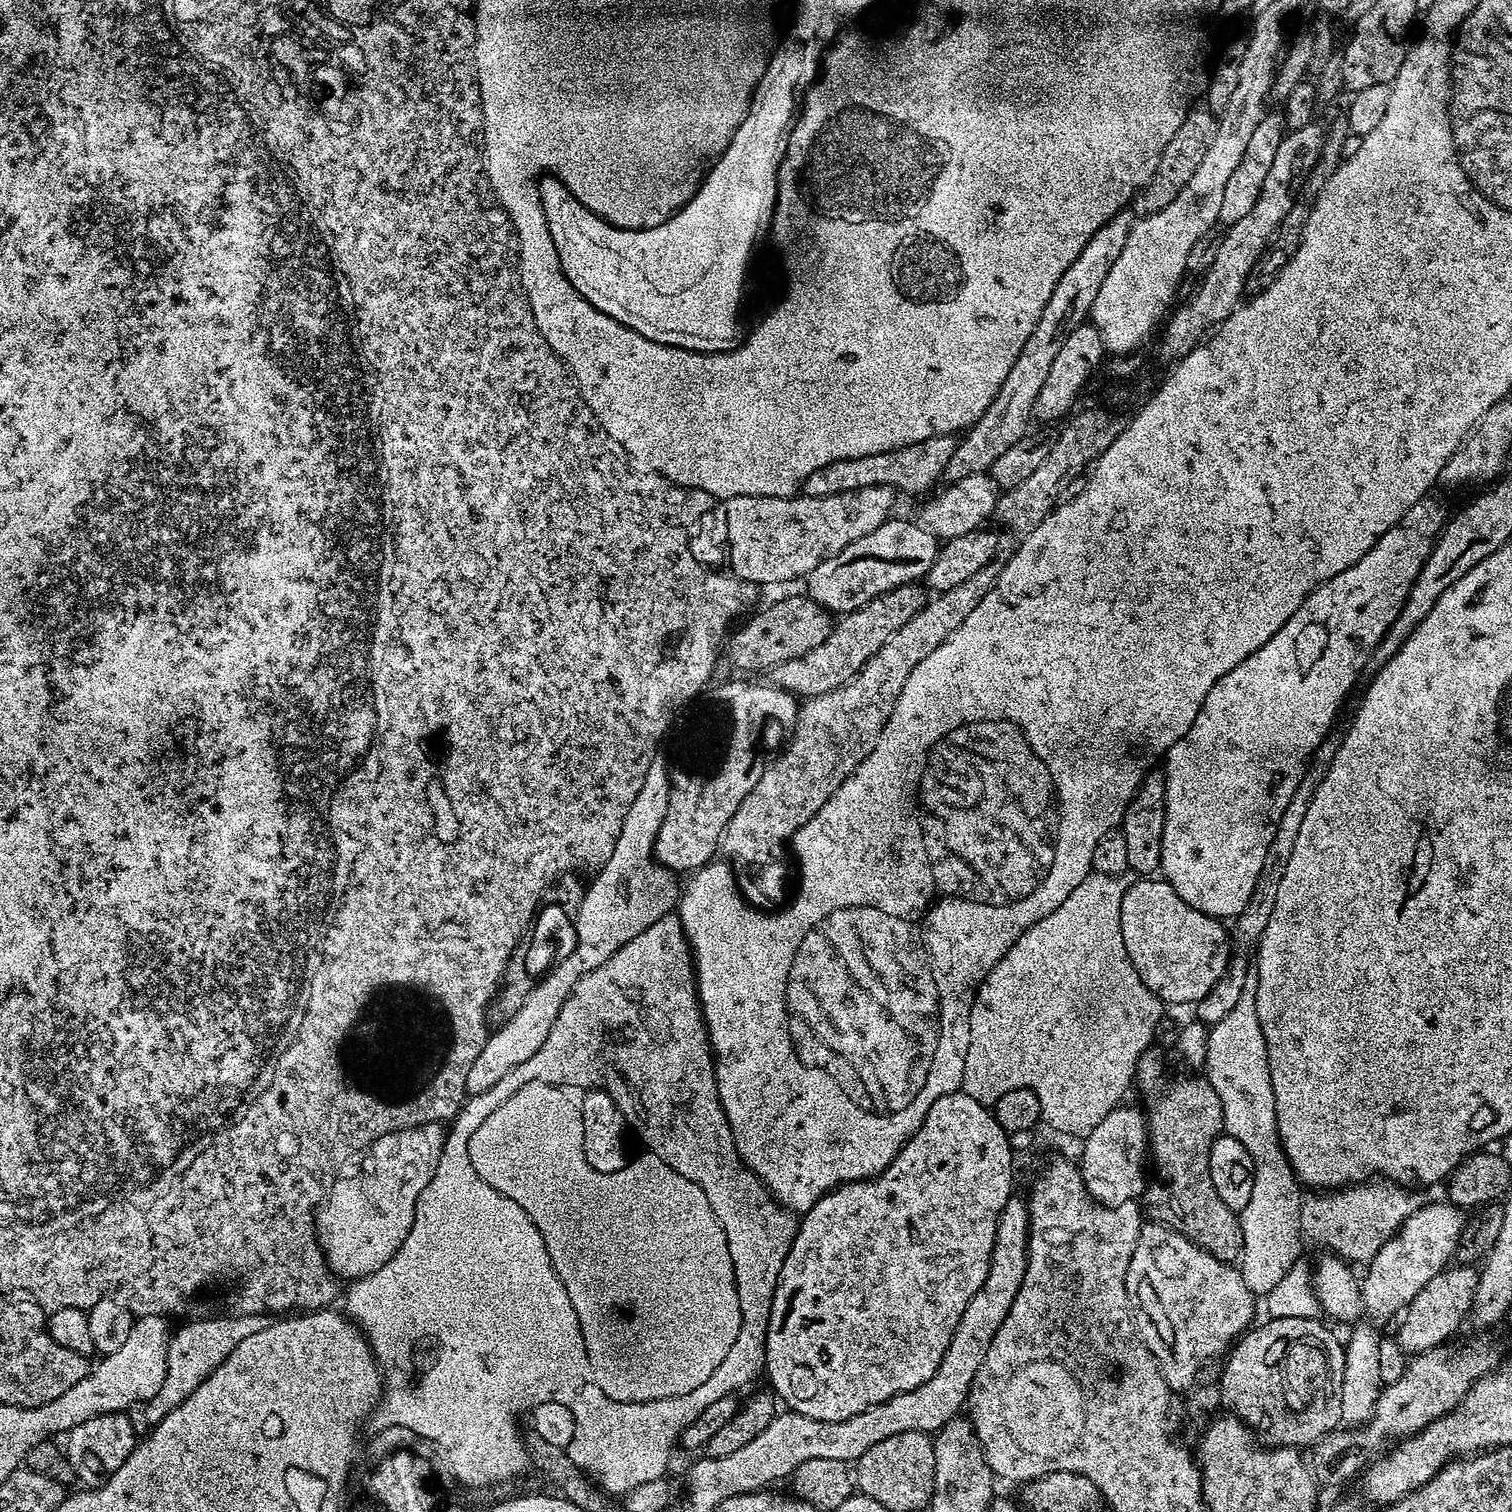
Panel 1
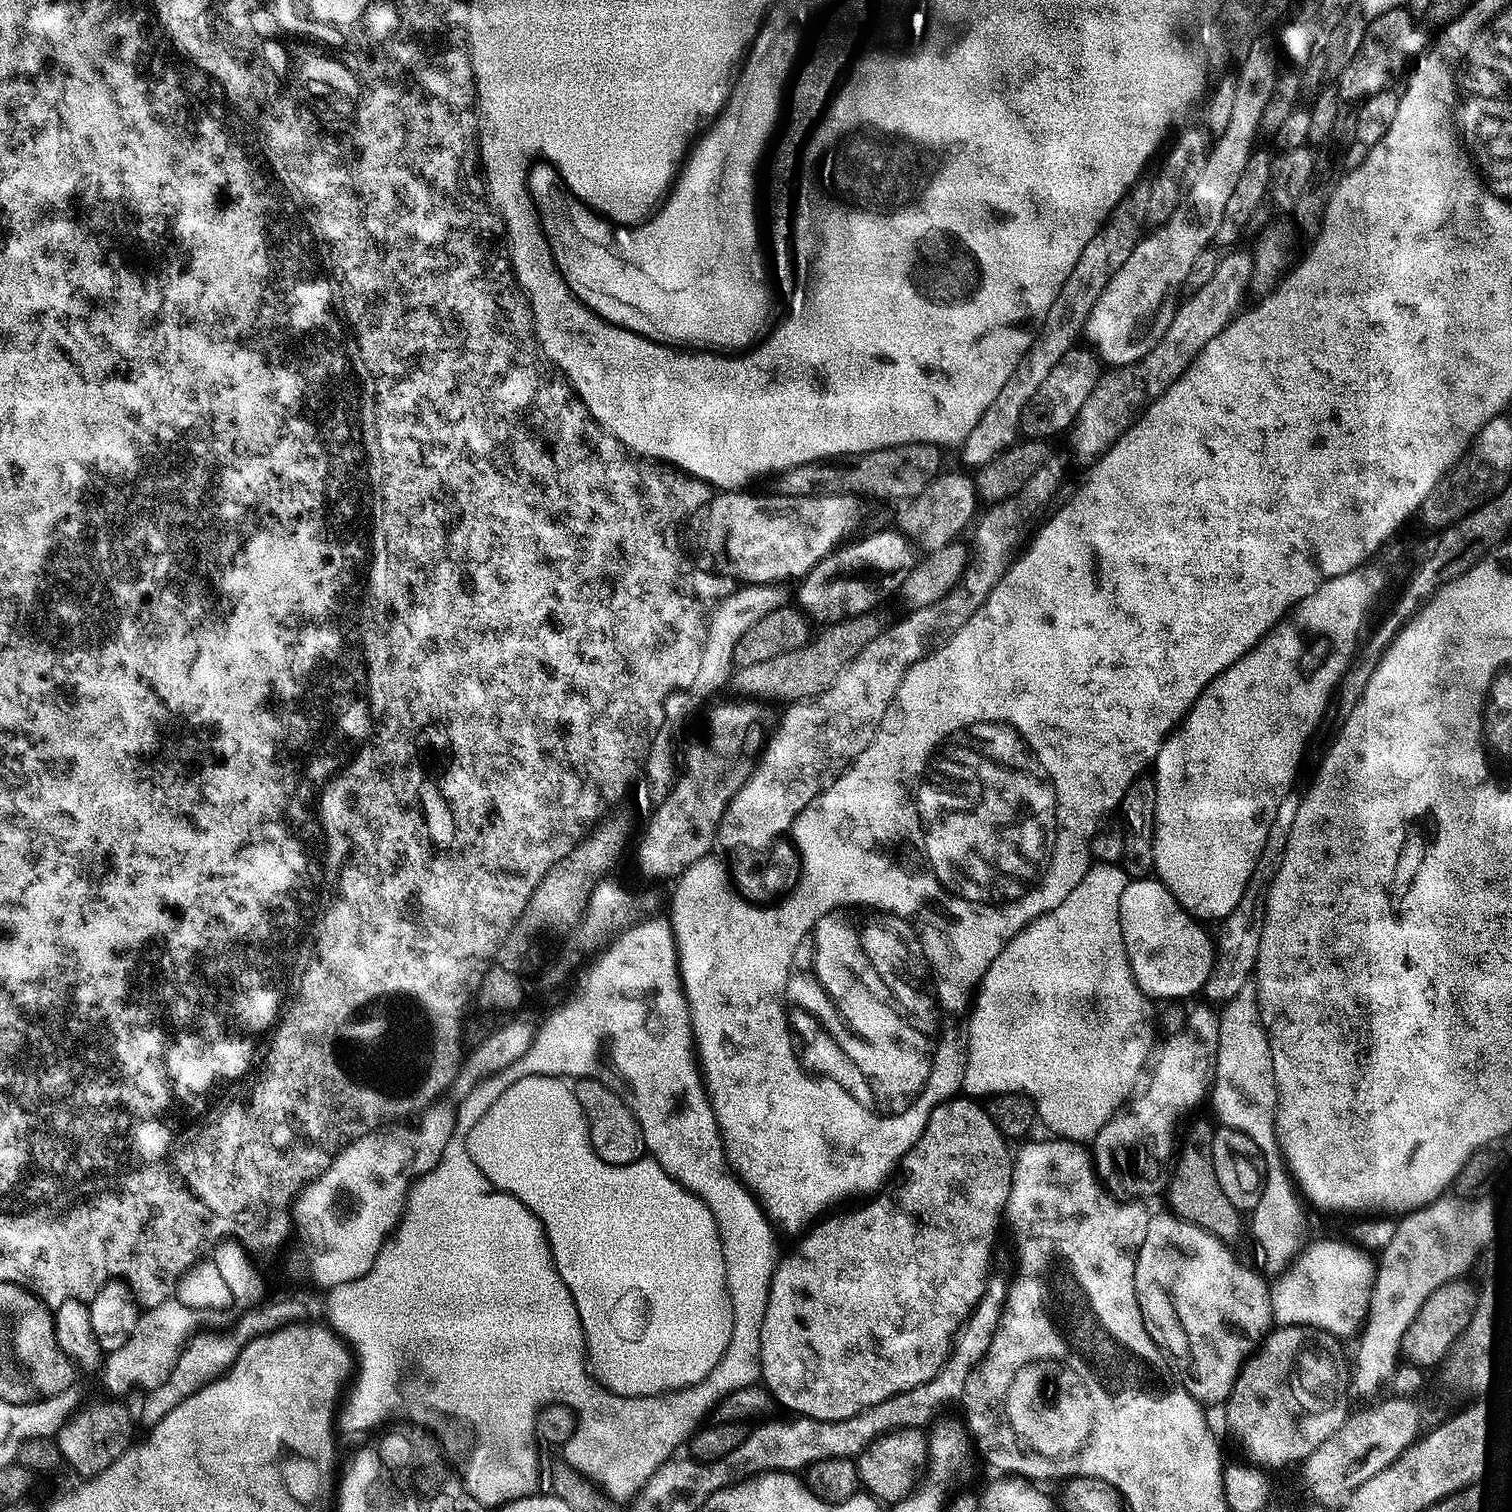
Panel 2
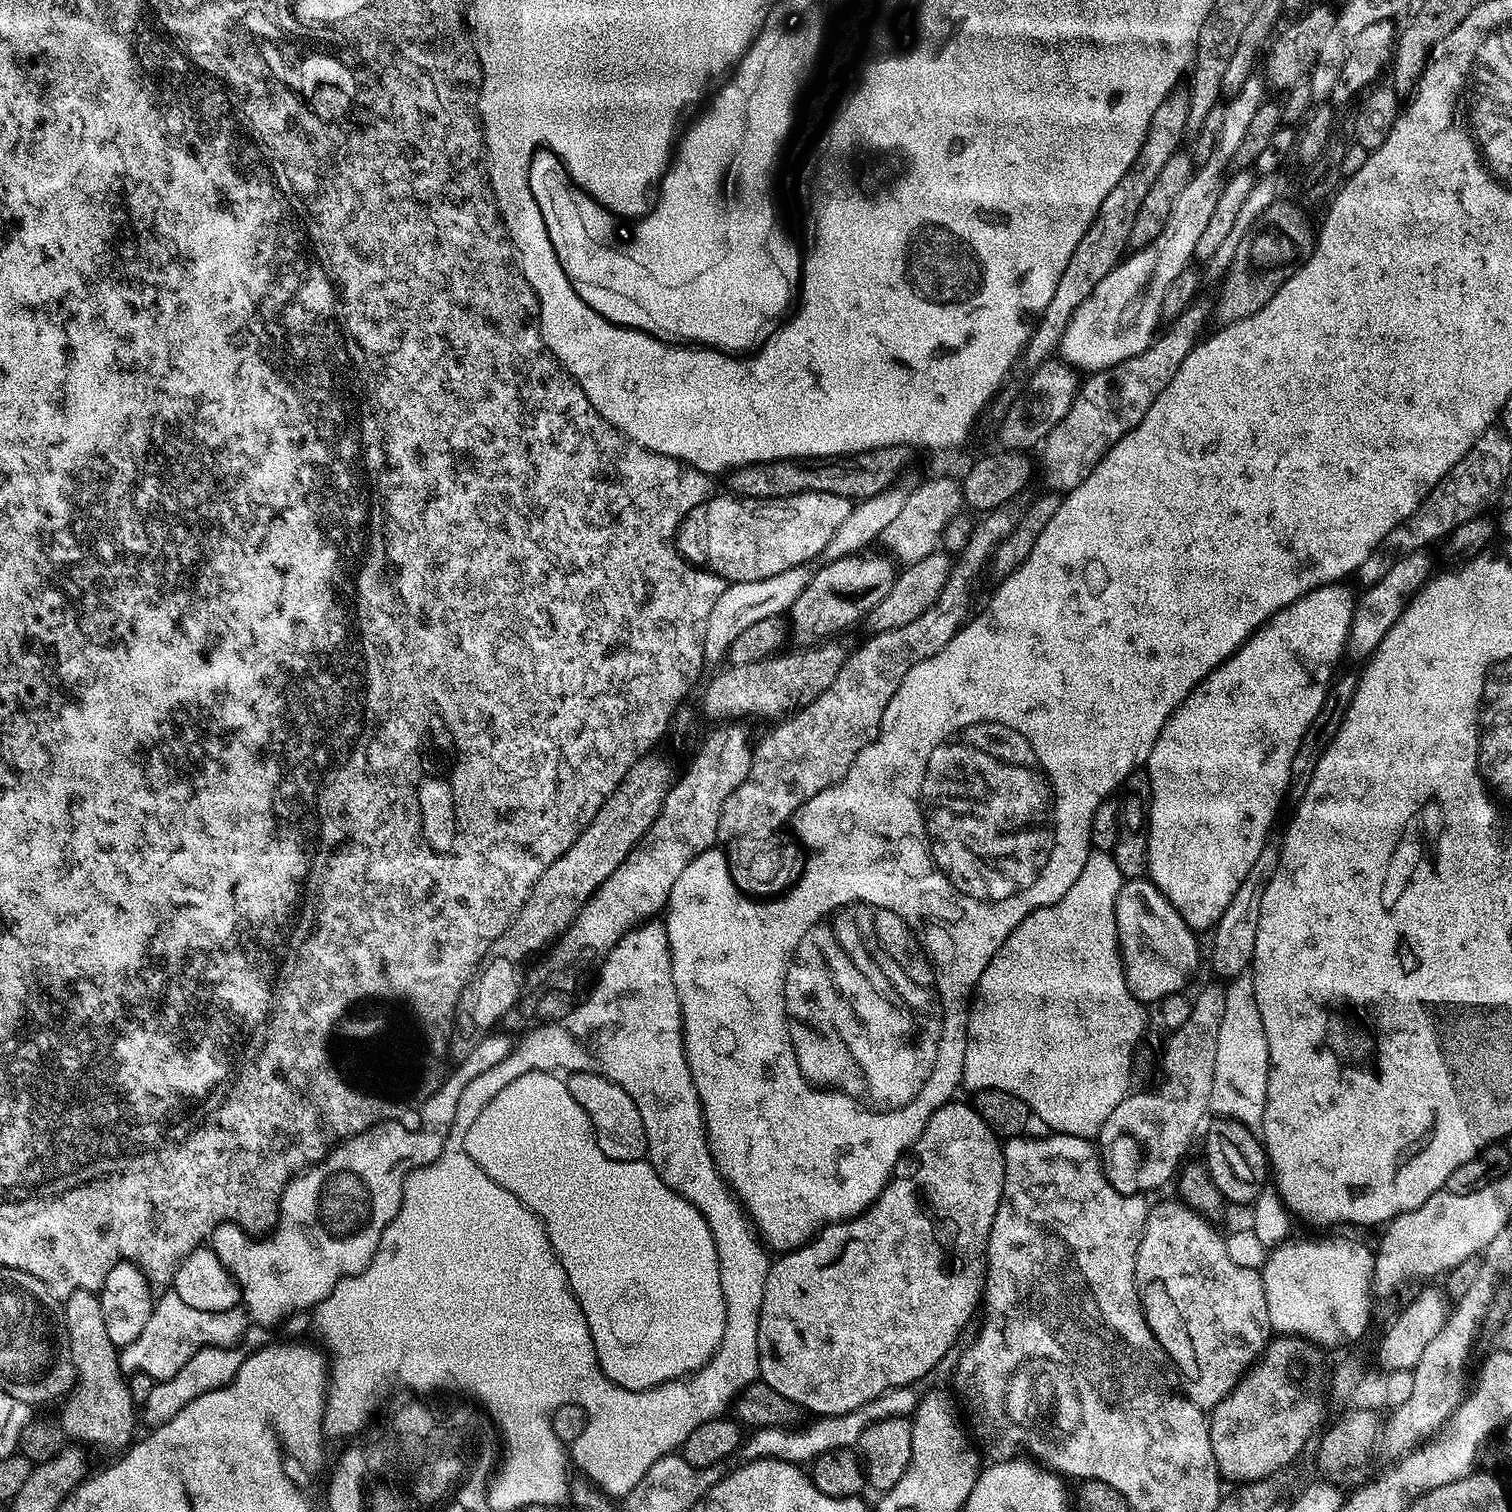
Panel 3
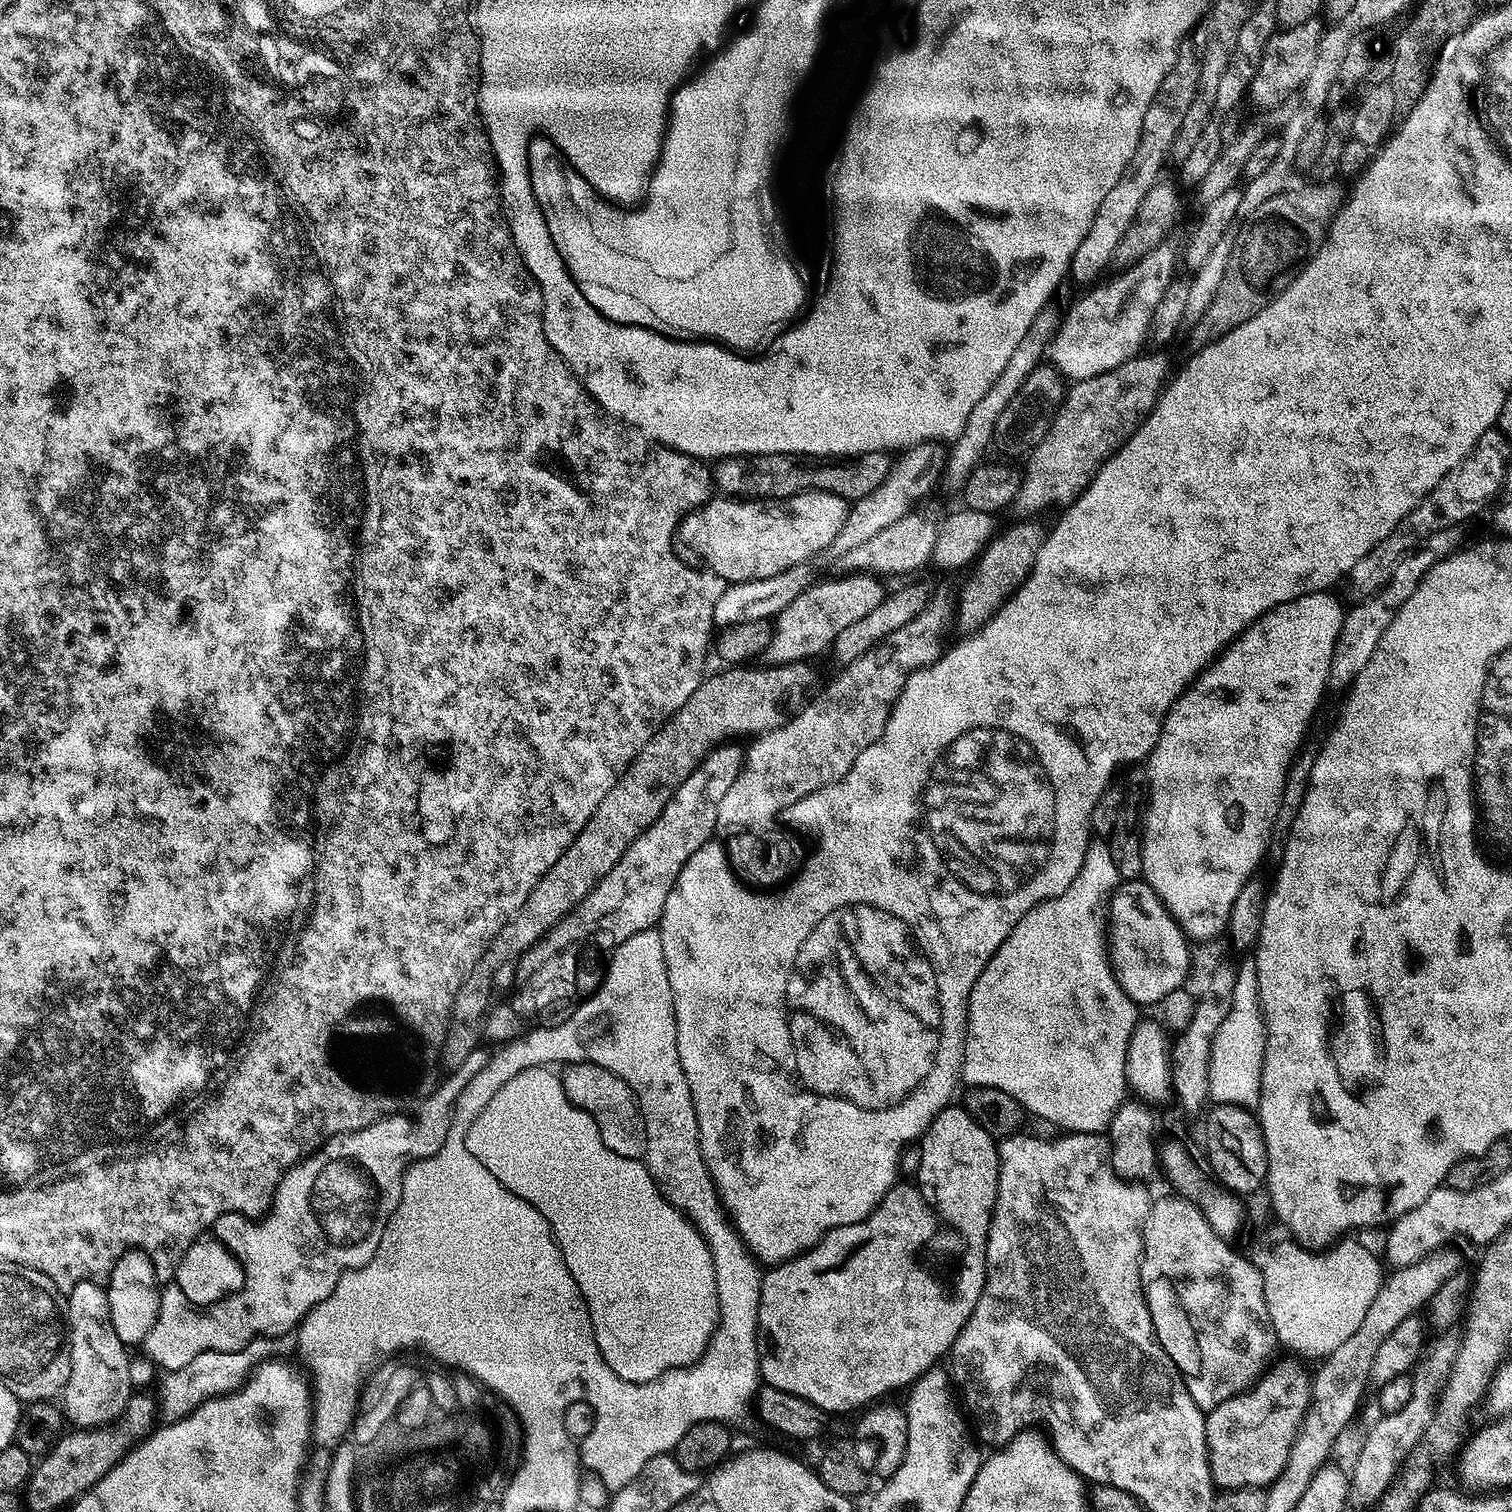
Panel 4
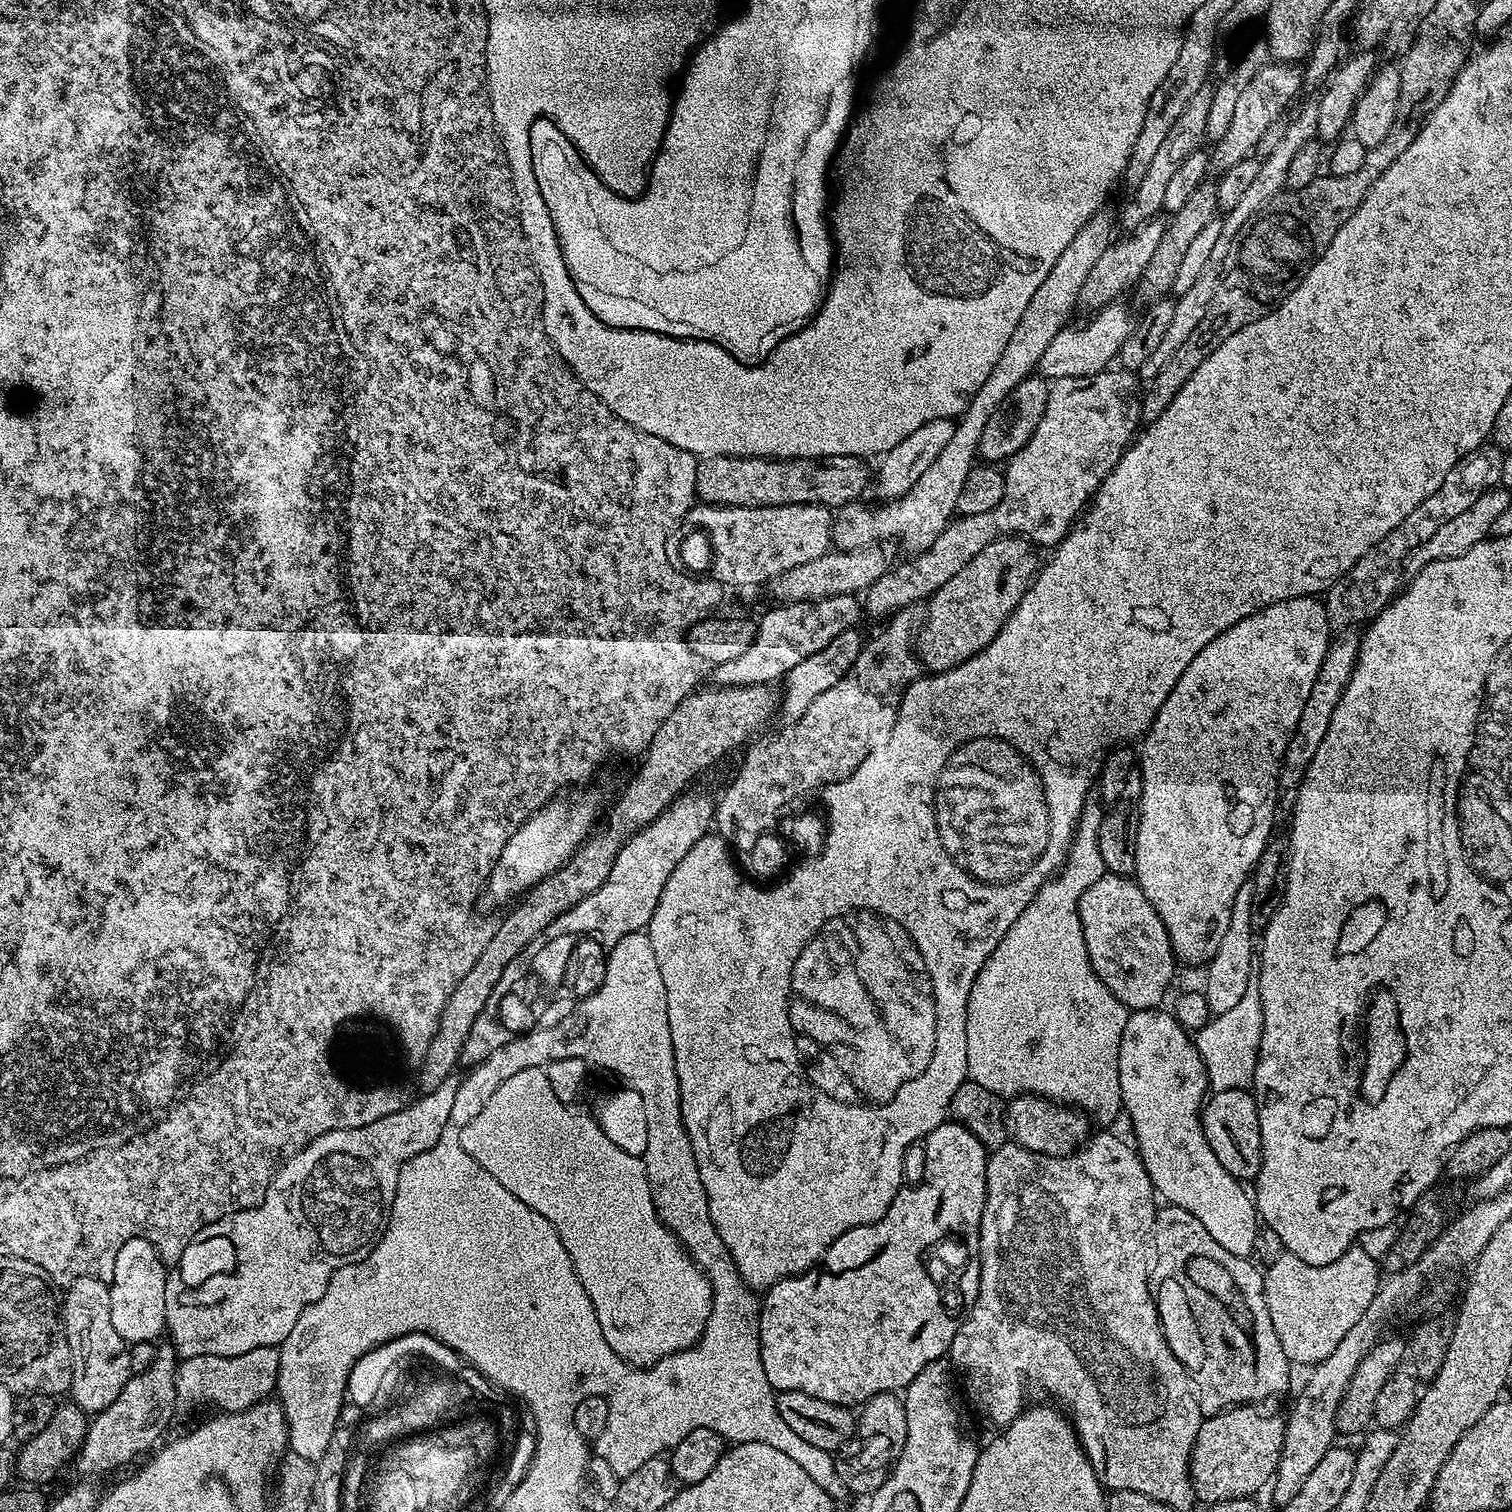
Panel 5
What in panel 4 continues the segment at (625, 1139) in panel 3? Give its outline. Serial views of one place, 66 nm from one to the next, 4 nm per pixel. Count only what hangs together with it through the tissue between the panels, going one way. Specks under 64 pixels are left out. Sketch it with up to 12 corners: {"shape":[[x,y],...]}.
{"shape":[[574,1066],[566,1092],[602,1144],[649,1156],[638,1100],[600,1068]]}

